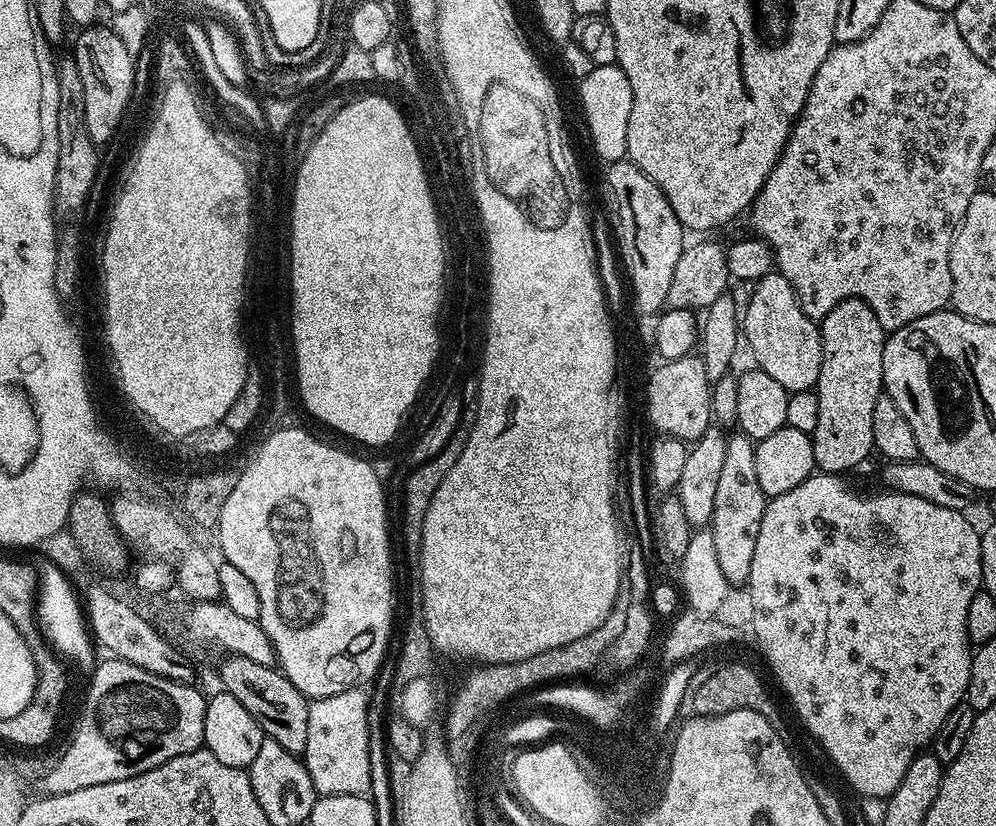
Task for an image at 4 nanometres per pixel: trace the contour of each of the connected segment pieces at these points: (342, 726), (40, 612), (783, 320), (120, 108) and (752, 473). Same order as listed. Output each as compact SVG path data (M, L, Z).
M357 686L350 690L342 690L342 694L330 694L330 698L309 703L310 722L302 759L310 774L310 782L314 782L319 795L368 796L371 793L369 699L369 693L363 687Z
M45 556L39 560L40 564L35 565L37 627L44 639L53 648L53 651L60 655L70 666L72 664L76 673L84 676L83 678L91 677L98 663L98 655L96 656L97 649L91 631L87 626L86 614L81 599L77 591L75 594L69 581L71 579L66 572Z
M779 270L765 274L761 280L755 281L752 297L748 300L748 308L742 312L742 336L746 348L752 351L756 359L755 367L759 371L770 374L778 386L789 392L811 392L818 382L818 374L822 370L822 338L820 326L804 313L794 292L794 286Z
M81 27L76 33L76 51L74 57L78 72L85 87L86 130L93 143L104 146L116 132L128 103L134 100L133 88L135 78L134 55L123 45L121 38L111 27Z
M733 431L726 442L726 463L718 478L714 514L710 531L714 538L718 565L729 585L747 585L750 574L750 562L754 562L754 545L758 542L758 530L762 530L762 514L766 510L769 497L765 496L758 482L758 473L754 463L756 444L745 432Z

